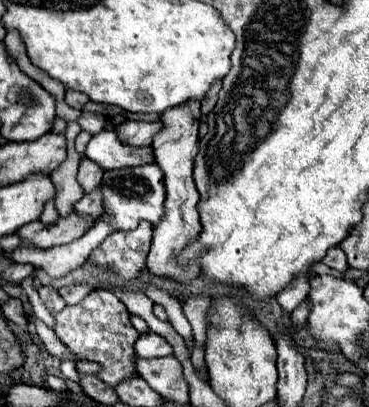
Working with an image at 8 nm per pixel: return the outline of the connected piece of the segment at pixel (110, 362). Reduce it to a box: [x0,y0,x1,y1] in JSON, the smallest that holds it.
[55,290,139,386]

